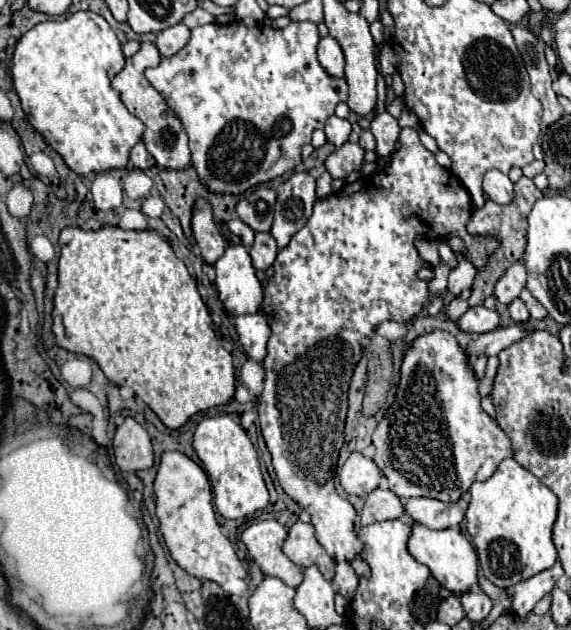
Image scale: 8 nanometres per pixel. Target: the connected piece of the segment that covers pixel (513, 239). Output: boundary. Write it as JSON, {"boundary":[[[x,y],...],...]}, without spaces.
{"boundary":[[[524,176],[514,184],[514,192],[516,194],[516,200],[514,200],[512,204],[508,204],[508,206],[500,206],[500,204],[492,202],[492,200],[486,200],[486,204],[484,204],[480,210],[476,210],[476,212],[472,214],[472,218],[470,218],[468,226],[466,226],[466,230],[468,230],[470,236],[488,236],[488,238],[496,238],[496,240],[498,240],[496,252],[488,256],[486,266],[480,268],[478,274],[476,274],[476,278],[474,278],[472,296],[470,296],[470,300],[468,300],[470,306],[478,306],[478,304],[482,304],[488,296],[492,296],[494,284],[496,284],[496,280],[500,278],[500,274],[504,274],[504,270],[506,270],[512,262],[520,260],[522,254],[524,254],[524,248],[526,248],[526,228],[528,228],[526,218],[528,218],[528,214],[530,214],[534,202],[542,196],[542,192],[534,186],[534,182],[532,182],[530,178],[524,178]]]}

